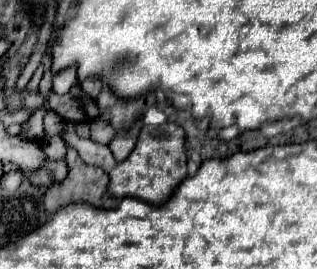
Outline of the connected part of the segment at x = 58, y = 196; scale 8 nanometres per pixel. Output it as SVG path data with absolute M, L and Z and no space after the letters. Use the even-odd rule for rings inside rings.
M68 155L68 175L60 183L52 183L44 195L46 213L52 215L58 207L86 201L92 205L114 207L114 197L108 195L108 173L102 167L86 165L82 159ZM104 199L104 203L100 201Z

